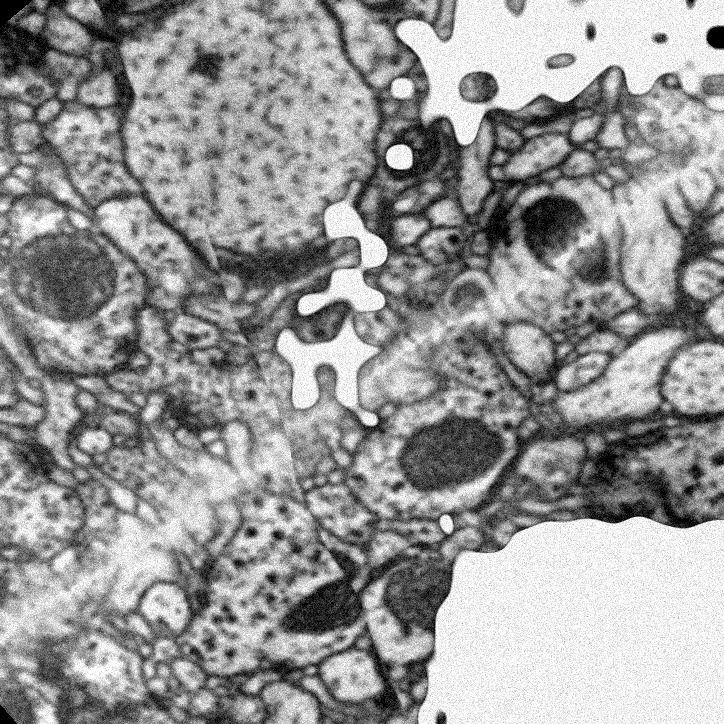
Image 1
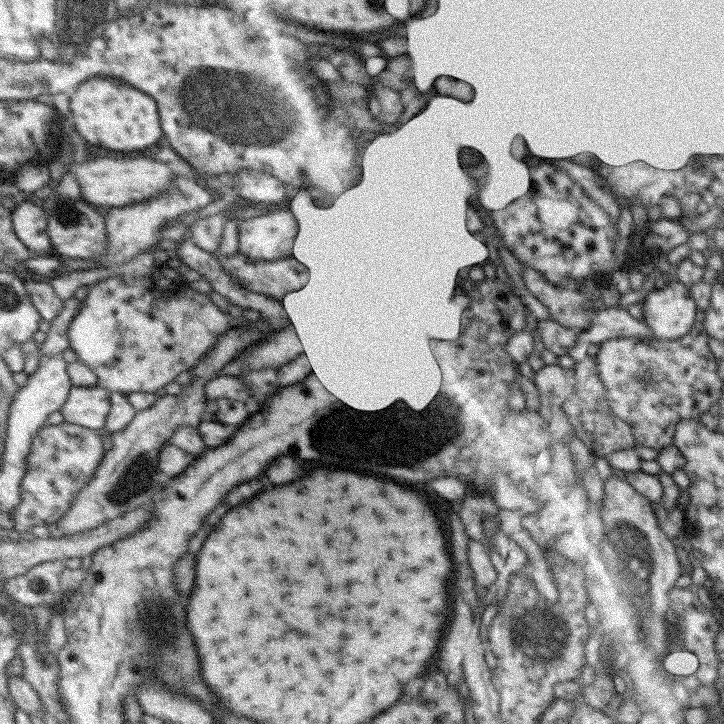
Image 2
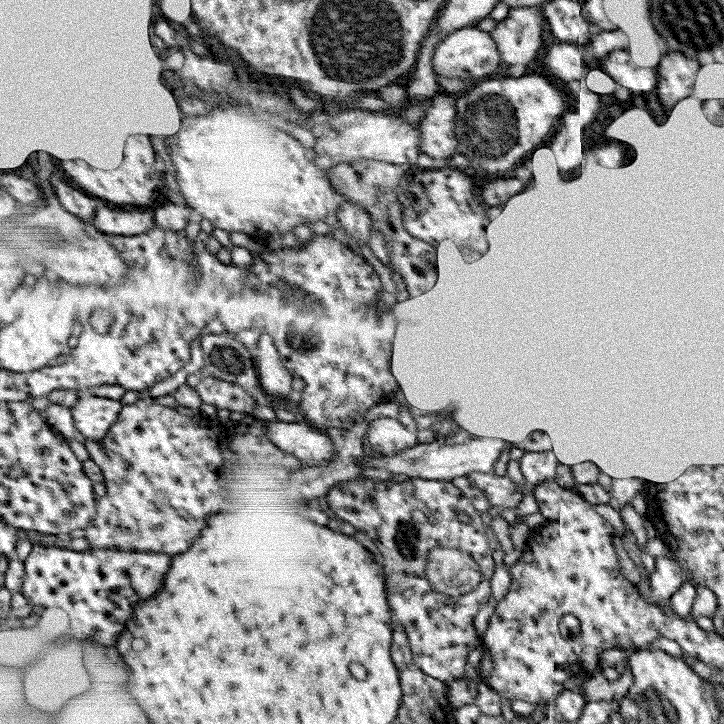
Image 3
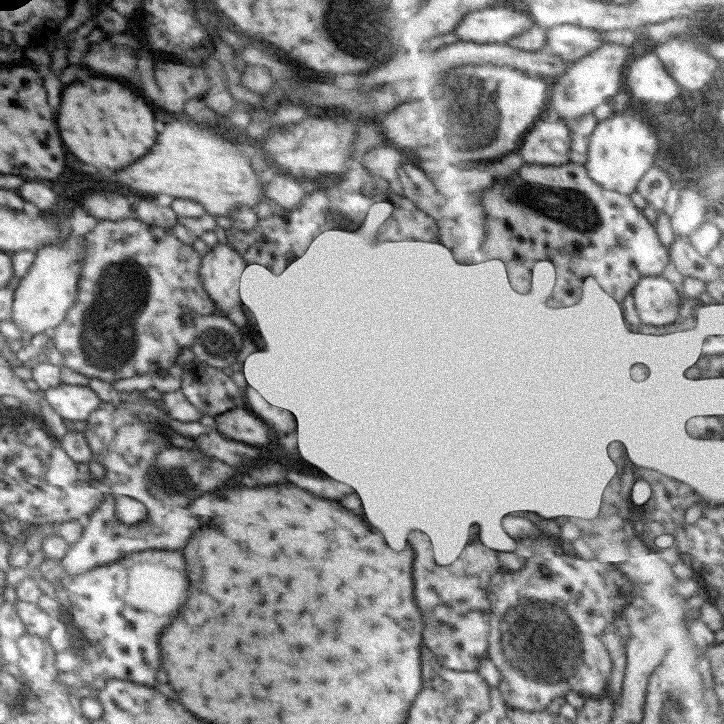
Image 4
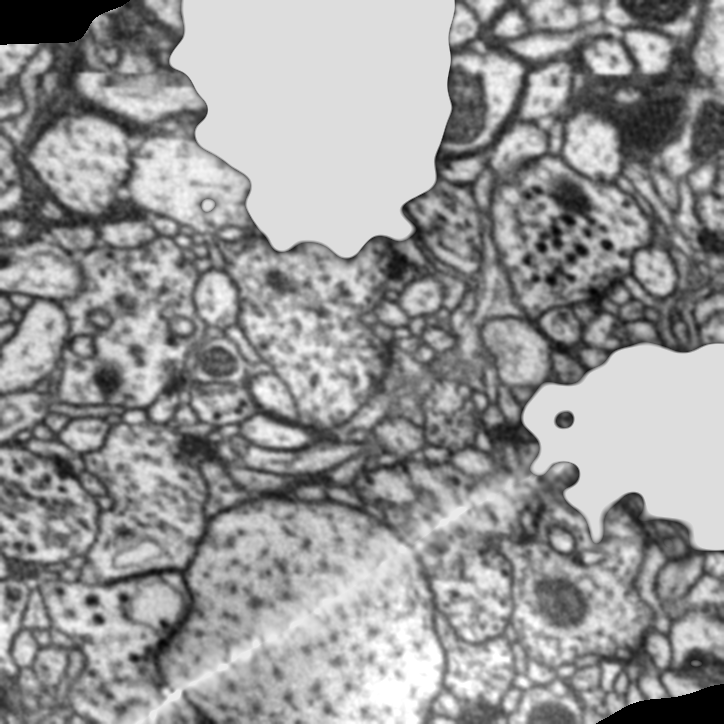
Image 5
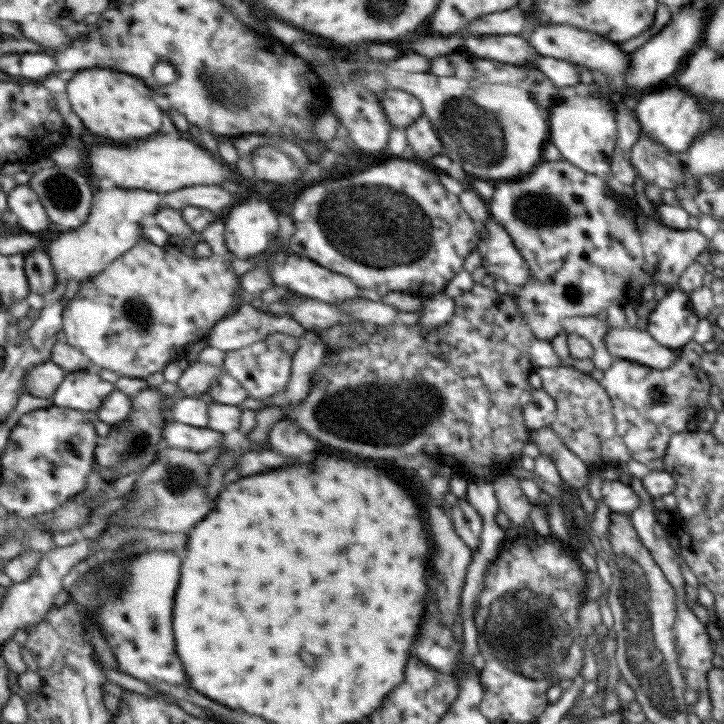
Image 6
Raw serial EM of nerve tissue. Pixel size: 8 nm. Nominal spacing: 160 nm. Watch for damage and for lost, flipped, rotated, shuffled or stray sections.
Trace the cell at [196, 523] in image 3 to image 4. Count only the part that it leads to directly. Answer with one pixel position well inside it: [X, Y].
[129, 449]

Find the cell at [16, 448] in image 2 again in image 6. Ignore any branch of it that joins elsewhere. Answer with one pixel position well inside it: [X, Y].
[43, 382]

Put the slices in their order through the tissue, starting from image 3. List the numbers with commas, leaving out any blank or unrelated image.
3, 5, 4, 1, 6, 2

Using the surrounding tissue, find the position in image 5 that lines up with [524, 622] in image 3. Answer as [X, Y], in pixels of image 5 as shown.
[553, 577]

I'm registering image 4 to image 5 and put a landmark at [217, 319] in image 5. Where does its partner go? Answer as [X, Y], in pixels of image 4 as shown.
[218, 305]

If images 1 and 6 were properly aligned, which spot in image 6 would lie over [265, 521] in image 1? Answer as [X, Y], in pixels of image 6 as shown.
[543, 317]

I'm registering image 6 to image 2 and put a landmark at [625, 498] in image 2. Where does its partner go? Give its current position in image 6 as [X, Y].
[625, 517]

